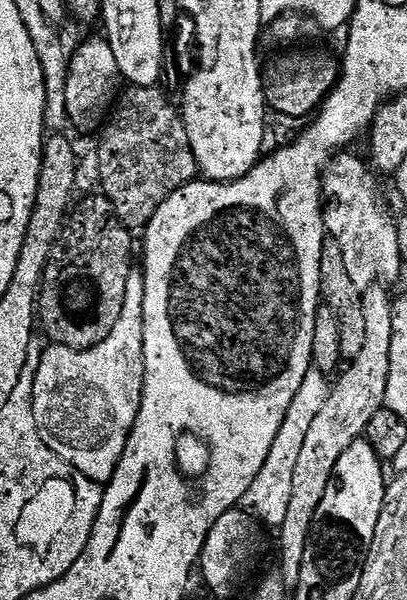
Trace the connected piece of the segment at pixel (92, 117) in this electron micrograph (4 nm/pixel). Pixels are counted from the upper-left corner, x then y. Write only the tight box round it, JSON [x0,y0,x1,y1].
[65,37,122,132]

